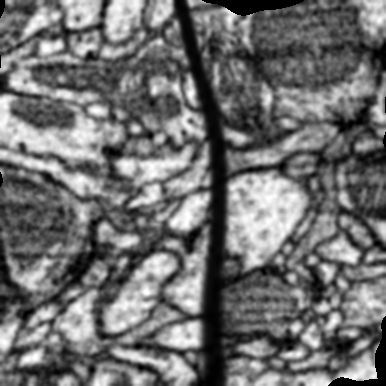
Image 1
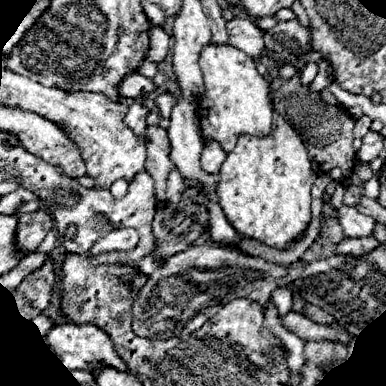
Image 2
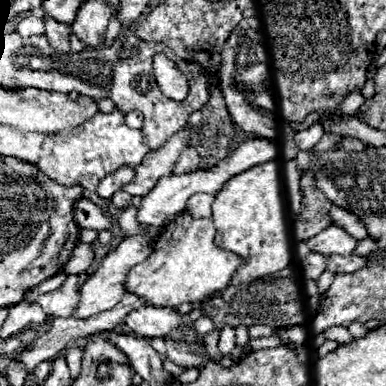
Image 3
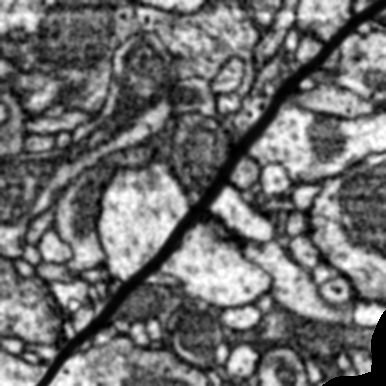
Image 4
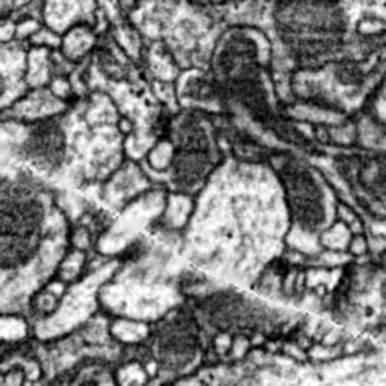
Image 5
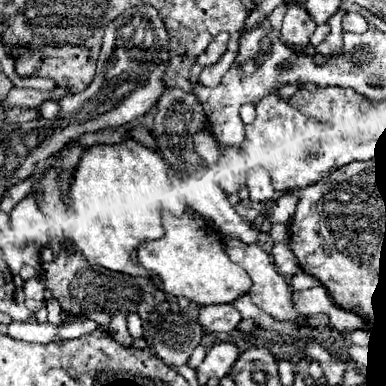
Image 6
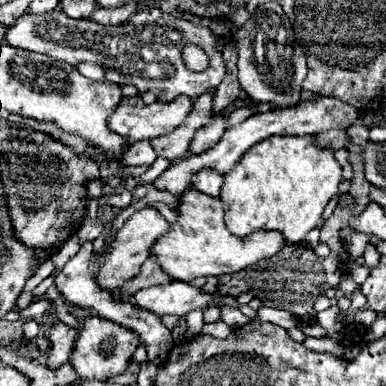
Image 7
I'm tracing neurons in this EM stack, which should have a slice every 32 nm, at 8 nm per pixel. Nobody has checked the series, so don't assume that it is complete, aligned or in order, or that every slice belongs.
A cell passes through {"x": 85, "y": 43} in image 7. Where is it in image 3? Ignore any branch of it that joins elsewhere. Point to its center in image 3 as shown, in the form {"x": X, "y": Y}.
{"x": 121, "y": 71}

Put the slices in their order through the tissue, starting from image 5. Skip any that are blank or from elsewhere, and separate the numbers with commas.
5, 4, 6, 2, 3, 1, 7

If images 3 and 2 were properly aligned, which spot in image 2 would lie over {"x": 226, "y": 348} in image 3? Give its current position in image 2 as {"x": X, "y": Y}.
{"x": 314, "y": 67}

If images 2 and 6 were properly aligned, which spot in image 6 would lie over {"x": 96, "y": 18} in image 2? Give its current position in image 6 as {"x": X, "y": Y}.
{"x": 350, "y": 246}

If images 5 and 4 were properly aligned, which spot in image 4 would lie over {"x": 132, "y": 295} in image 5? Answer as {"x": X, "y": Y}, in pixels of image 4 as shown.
{"x": 239, "y": 285}

